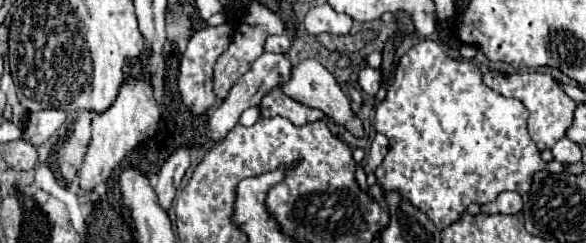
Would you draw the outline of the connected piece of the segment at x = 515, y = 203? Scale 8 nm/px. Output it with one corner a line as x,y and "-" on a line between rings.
503,191
493,203
487,203
481,207
483,213
487,215
517,215
521,211
523,203
521,203
521,197
519,193
513,193
513,191

